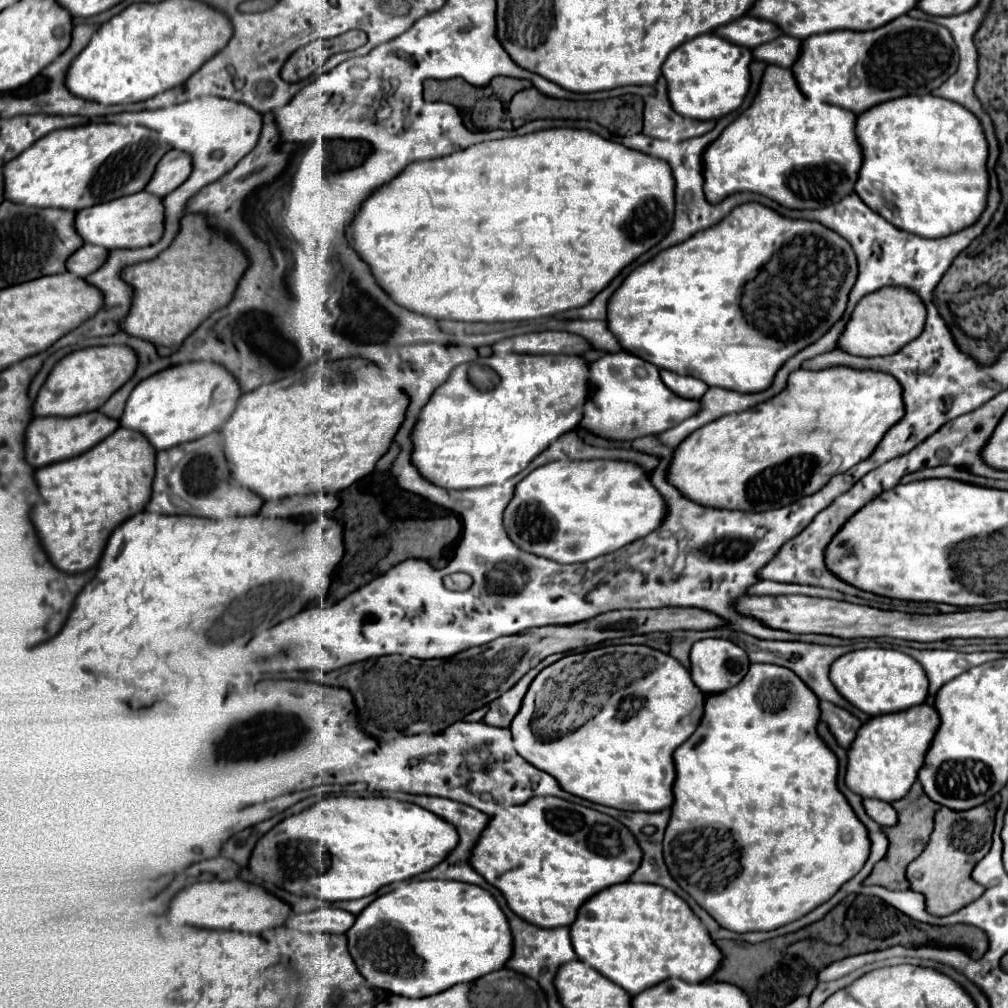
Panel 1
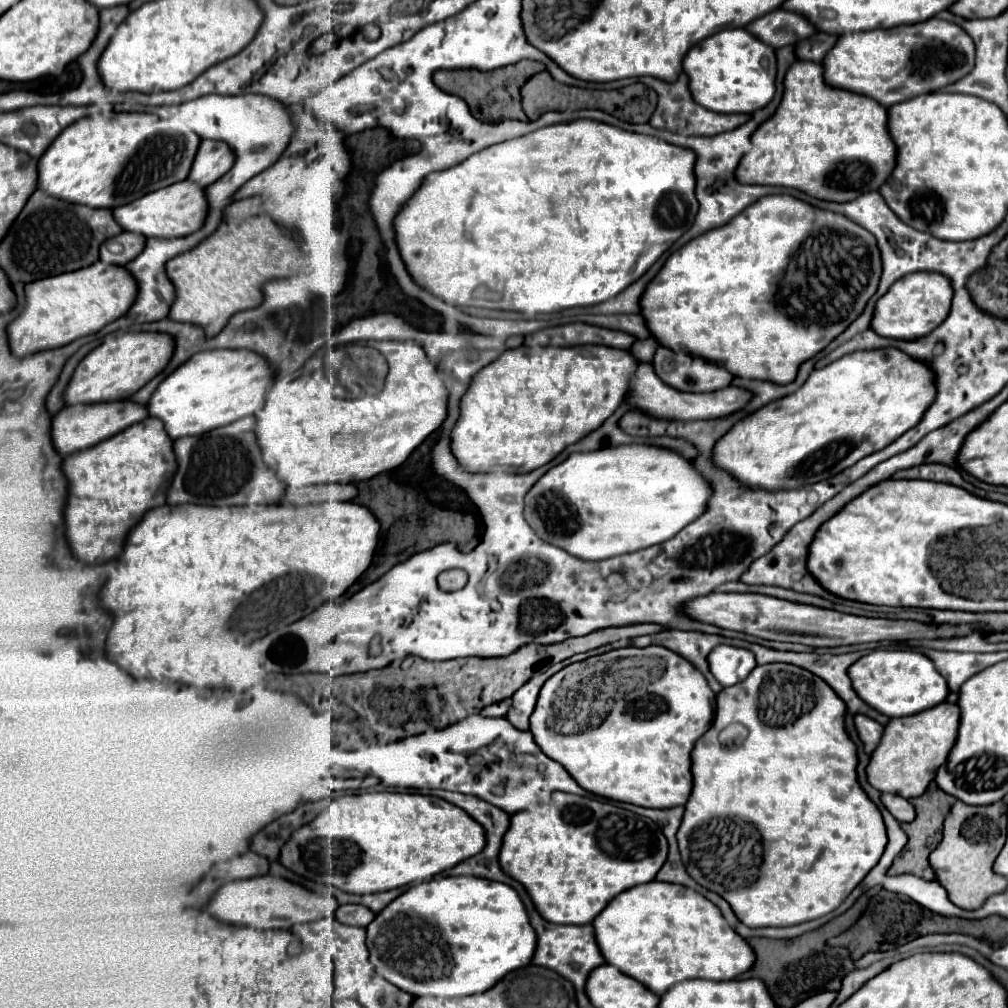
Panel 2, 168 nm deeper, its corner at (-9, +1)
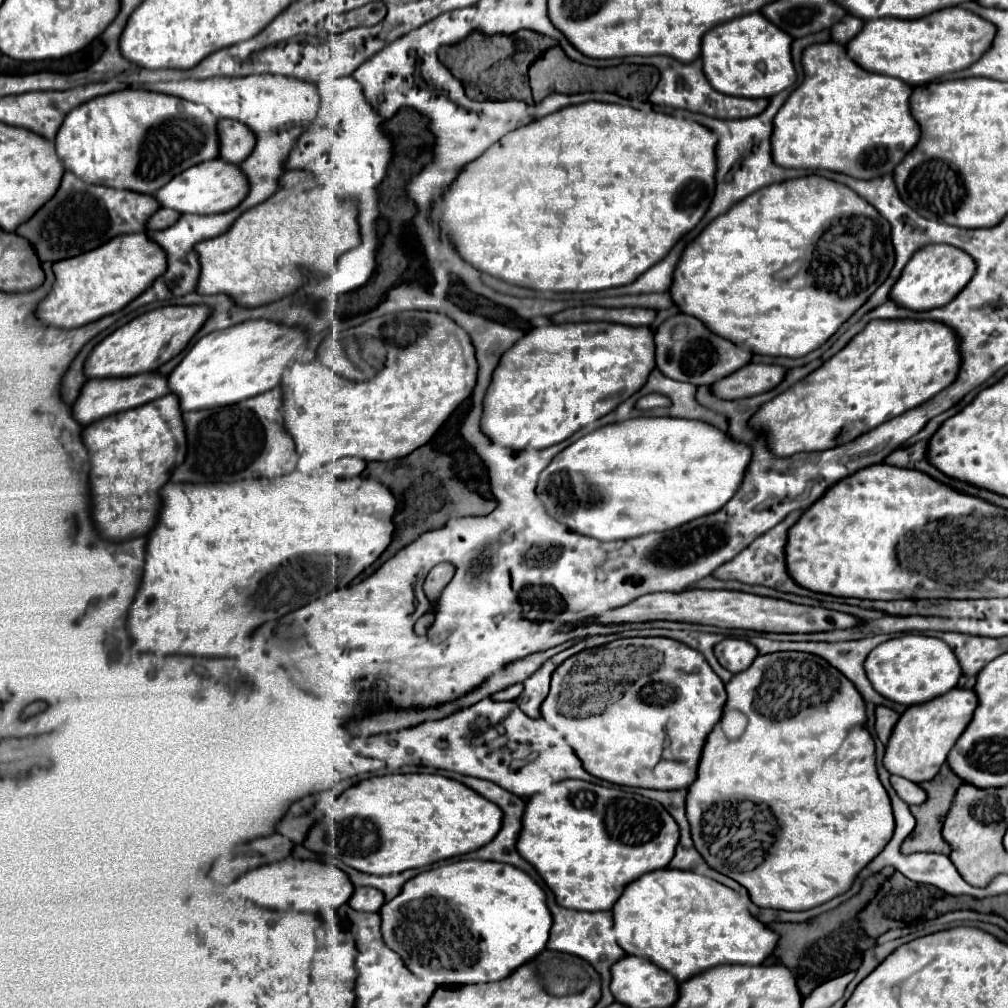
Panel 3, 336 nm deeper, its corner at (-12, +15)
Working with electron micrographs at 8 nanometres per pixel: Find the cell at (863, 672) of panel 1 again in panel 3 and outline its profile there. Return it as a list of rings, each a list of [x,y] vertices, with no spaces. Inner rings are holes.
[[[909,633],[877,645],[865,659],[865,673],[879,695],[901,705],[917,705],[953,689],[961,669],[953,651],[941,639]]]

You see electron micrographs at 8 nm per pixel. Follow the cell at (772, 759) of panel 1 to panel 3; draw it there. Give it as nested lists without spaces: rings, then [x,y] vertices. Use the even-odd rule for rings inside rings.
[[[797,651],[787,653],[769,653],[769,655],[757,655],[757,659],[741,673],[733,675],[733,679],[725,685],[727,689],[727,703],[729,709],[739,709],[747,713],[749,723],[745,733],[739,739],[727,739],[719,725],[713,727],[713,731],[707,735],[699,773],[695,783],[689,787],[687,793],[687,821],[691,825],[691,837],[695,843],[695,849],[701,853],[701,857],[707,861],[709,867],[715,871],[735,879],[739,885],[743,885],[749,891],[751,901],[757,907],[767,909],[785,909],[785,911],[805,911],[809,907],[817,907],[837,895],[843,895],[853,885],[857,873],[875,859],[881,849],[889,843],[895,821],[891,813],[891,801],[877,777],[875,769],[875,743],[867,731],[867,717],[865,717],[865,703],[863,697],[857,693],[853,683],[839,673],[835,667],[831,667],[825,659],[817,655],[805,655]]]

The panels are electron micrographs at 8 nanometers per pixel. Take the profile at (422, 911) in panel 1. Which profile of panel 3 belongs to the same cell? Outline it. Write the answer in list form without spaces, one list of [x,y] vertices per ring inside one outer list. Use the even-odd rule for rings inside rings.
[[[463,859],[463,861],[455,861],[455,863],[447,863],[447,865],[439,865],[433,869],[427,869],[419,875],[415,875],[413,879],[409,879],[401,893],[387,901],[381,909],[381,935],[383,935],[383,943],[389,945],[391,951],[395,951],[403,965],[417,977],[421,979],[429,979],[435,981],[437,985],[465,985],[465,983],[489,983],[489,981],[497,981],[503,979],[507,975],[511,975],[519,965],[527,963],[529,959],[533,959],[537,953],[541,953],[545,949],[545,943],[549,939],[549,929],[551,929],[551,913],[545,905],[545,893],[543,889],[521,869],[513,867],[513,865],[505,865],[505,863],[495,863],[495,861],[479,861],[479,859]]]

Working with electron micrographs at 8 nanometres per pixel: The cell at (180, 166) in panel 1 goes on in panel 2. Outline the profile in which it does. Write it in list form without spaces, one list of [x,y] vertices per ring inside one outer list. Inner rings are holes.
[[[206,139],[200,143],[188,179],[206,187],[218,181],[222,175],[226,175],[226,171],[230,171],[232,165],[234,165],[234,151],[230,151],[230,147],[222,141]]]

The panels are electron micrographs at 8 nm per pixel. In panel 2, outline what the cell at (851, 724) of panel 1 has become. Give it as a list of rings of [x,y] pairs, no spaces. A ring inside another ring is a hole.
[[[856,715],[854,721],[856,721],[856,729],[858,729],[858,735],[860,735],[862,743],[864,743],[866,753],[874,753],[874,749],[880,743],[884,727],[878,721],[874,721],[874,719],[866,717],[866,715]]]

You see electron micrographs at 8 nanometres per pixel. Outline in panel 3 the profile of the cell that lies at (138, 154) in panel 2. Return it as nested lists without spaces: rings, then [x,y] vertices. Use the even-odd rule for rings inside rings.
[[[125,89],[73,109],[55,137],[55,147],[65,171],[73,171],[85,183],[153,193],[177,173],[217,157],[215,123],[217,117],[203,123],[189,101],[145,89]]]

